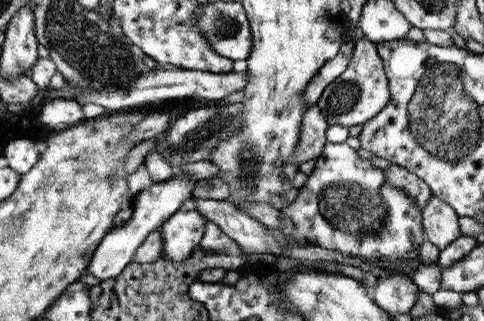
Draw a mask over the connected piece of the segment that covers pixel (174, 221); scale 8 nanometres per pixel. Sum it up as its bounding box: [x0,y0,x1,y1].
[159,209,207,261]

